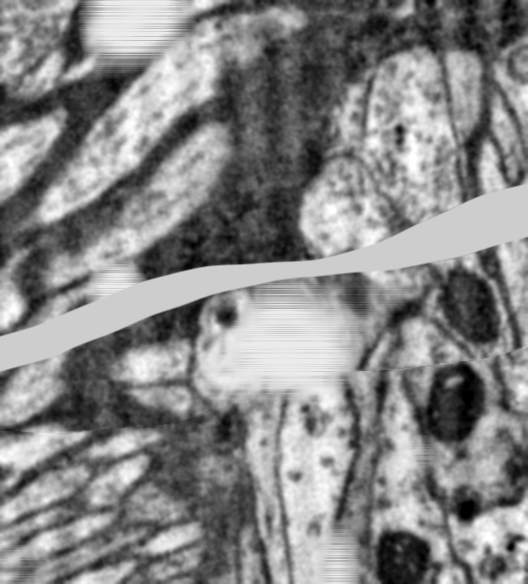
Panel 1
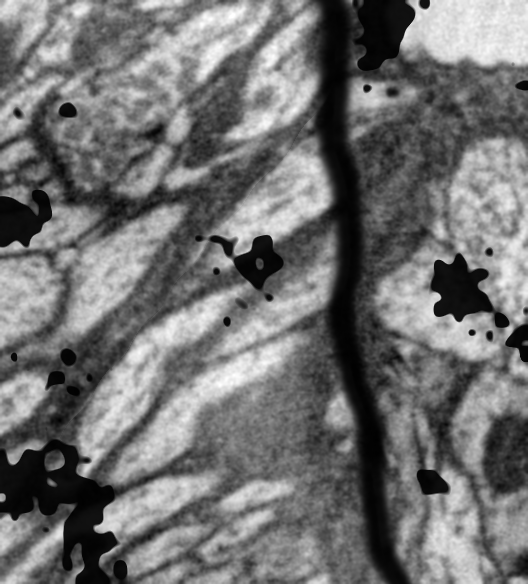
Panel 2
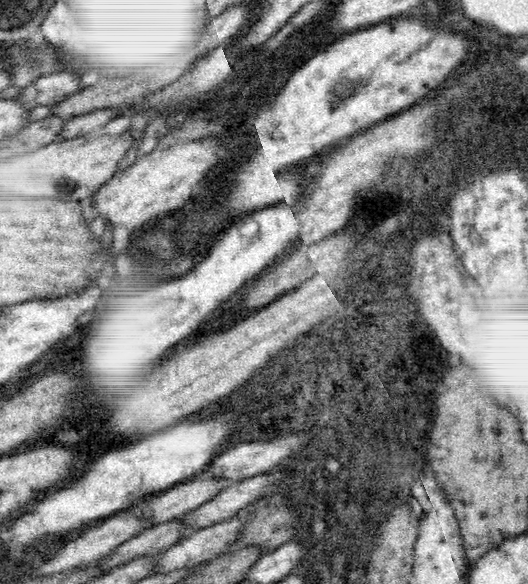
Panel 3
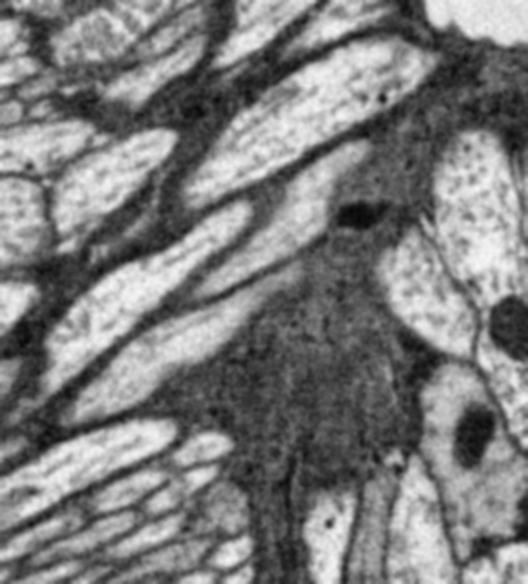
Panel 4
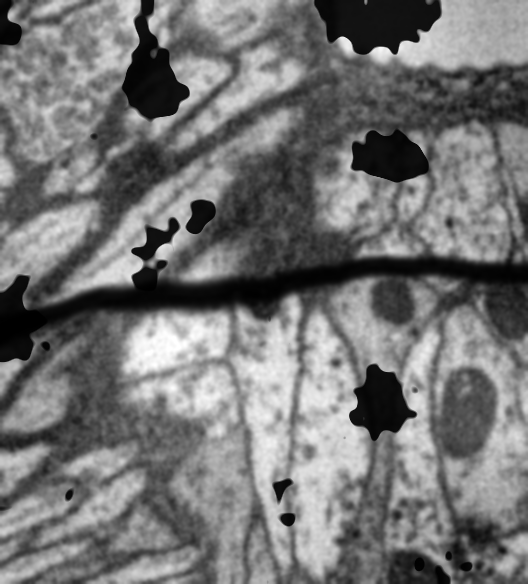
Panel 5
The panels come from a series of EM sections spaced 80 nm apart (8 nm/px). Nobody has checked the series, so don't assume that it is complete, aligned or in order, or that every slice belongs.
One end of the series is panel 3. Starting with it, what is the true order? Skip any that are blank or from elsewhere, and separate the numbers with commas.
3, 4, 2, 1, 5

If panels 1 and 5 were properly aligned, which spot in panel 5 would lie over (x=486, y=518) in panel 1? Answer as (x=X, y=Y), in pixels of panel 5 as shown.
(x=498, y=547)

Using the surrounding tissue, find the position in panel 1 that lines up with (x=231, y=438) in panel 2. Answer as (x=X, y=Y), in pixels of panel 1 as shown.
(x=119, y=383)

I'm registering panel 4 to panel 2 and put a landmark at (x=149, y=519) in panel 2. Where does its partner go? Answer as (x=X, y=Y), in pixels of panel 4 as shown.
(x=78, y=474)

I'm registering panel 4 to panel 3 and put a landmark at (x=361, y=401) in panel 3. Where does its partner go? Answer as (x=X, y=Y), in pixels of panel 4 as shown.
(x=341, y=381)

